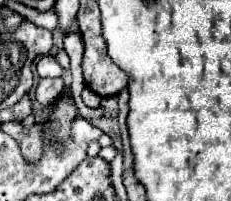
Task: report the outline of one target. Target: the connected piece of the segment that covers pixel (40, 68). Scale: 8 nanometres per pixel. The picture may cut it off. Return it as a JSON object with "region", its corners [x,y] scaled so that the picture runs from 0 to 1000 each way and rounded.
{"region":[[[225,274],[173,284],[156,313],[156,353],[173,383],[268,383],[268,363],[277,363],[260,313]]]}

